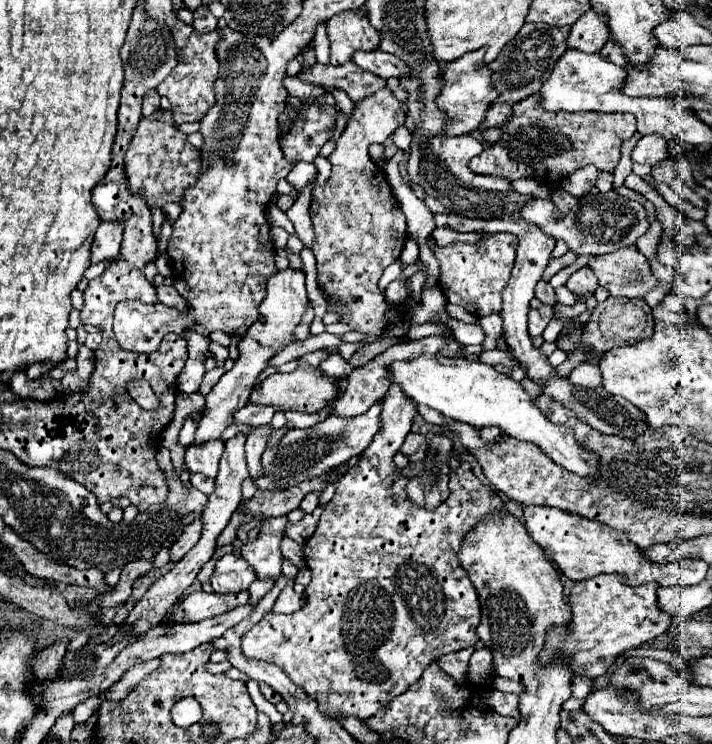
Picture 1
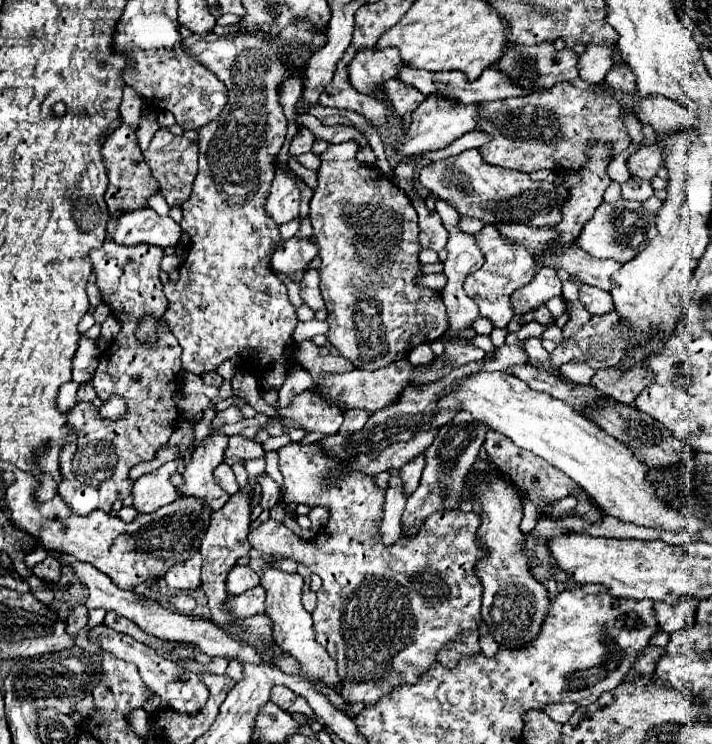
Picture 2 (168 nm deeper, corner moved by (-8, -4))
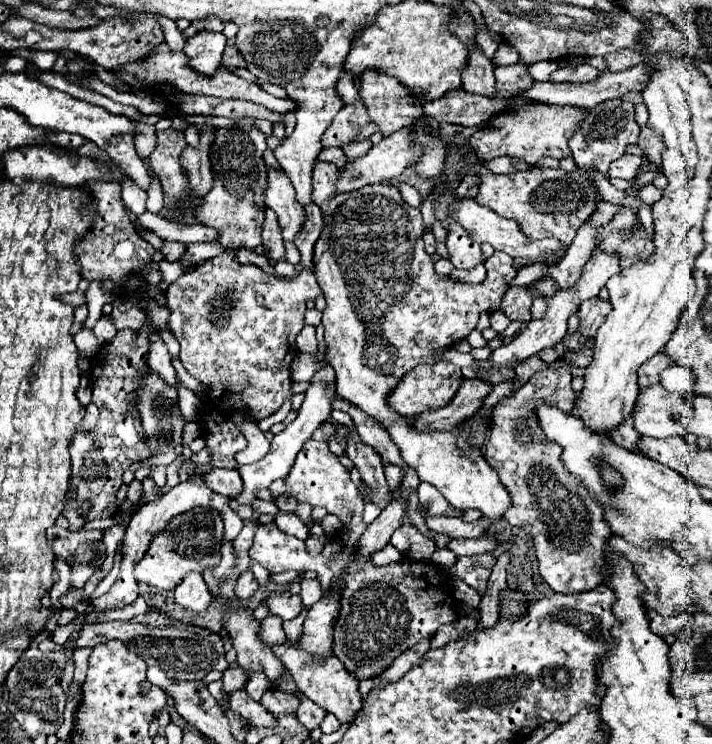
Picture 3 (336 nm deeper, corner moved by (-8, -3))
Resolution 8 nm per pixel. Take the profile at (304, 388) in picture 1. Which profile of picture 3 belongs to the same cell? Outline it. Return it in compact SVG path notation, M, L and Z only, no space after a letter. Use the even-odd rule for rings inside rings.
M435 362L435 364L419 364L417 368L409 370L393 388L393 394L387 396L389 406L399 412L401 416L407 414L421 414L431 408L441 408L445 406L457 392L461 384L461 370L449 362Z

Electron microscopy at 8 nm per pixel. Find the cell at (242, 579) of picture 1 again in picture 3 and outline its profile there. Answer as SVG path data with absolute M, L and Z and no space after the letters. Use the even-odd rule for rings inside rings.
M243 572L237 580L237 586L235 586L235 594L239 600L247 600L255 594L255 590L259 588L259 582L257 578L253 576L253 572Z

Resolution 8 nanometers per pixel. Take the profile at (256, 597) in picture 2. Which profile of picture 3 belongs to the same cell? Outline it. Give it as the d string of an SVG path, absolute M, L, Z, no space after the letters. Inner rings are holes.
M275 590L263 602L267 604L269 614L275 614L275 616L279 616L283 620L293 620L303 608L301 598L291 594L289 590Z

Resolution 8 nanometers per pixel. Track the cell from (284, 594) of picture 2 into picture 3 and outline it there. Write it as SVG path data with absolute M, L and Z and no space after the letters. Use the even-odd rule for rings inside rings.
M285 640L281 644L273 646L275 656L287 666L289 674L293 676L293 682L297 684L297 690L301 694L305 694L309 700L317 702L321 708L325 708L327 712L335 714L339 718L339 722L353 722L355 714L361 708L361 696L357 692L359 682L343 668L343 664L335 658L335 656L317 656L311 652L305 652L297 642Z

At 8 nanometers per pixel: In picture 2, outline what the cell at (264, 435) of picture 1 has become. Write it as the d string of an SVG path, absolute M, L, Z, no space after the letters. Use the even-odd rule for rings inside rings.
M259 477L259 485L261 485L261 501L259 501L259 507L263 511L269 511L275 503L277 503L277 497L279 497L279 489L277 489L277 483L271 479L271 477Z

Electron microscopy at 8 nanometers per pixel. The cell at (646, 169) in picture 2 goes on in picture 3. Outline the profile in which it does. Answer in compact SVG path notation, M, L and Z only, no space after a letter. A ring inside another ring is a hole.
M623 154L619 160L615 160L609 166L609 176L615 178L623 178L623 180L631 180L637 176L637 170L641 166L641 156L631 156L631 154Z

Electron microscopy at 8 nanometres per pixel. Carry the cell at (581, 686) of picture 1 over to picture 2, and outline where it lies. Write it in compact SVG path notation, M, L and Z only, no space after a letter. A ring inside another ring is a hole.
M561 703L561 705L547 705L545 707L545 713L555 721L555 723L565 723L569 717L571 717L571 713L577 709L577 705L565 705L565 703Z

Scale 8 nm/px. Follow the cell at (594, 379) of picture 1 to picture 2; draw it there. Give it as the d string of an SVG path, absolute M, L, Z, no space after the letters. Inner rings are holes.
M609 367L609 369L599 369L593 375L591 385L601 393L605 393L607 397L613 397L615 401L631 405L635 397L653 383L653 379L655 377L647 367L637 367L631 371Z

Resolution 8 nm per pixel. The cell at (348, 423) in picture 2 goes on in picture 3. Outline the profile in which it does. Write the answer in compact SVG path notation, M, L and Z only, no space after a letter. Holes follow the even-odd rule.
M347 428L345 440L347 440L347 456L361 470L361 478L373 490L373 502L379 508L385 508L385 504L391 500L391 492L387 488L387 482L385 482L381 456L371 446L355 440L355 430L353 428Z

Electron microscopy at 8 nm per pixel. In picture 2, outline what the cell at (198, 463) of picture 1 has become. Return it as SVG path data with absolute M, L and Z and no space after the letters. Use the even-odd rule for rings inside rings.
M227 463L217 465L217 469L215 469L213 475L215 475L215 483L217 483L219 487L223 487L229 495L235 495L235 493L239 491L237 479L235 479L235 475L233 475L233 471L231 471L231 467L229 467Z

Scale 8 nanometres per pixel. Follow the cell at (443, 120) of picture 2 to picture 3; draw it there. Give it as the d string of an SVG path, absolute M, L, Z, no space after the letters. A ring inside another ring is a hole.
M409 128L383 138L363 158L347 164L337 182L337 192L349 192L367 184L393 180L417 160L417 148L409 148Z

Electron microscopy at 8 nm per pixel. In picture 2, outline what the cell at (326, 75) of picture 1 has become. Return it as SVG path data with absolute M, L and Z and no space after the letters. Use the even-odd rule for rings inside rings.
M389 81L389 85L385 85L385 95L391 99L391 105L395 107L395 111L403 117L405 113L415 111L427 97L417 91L411 85L405 85L401 81Z

